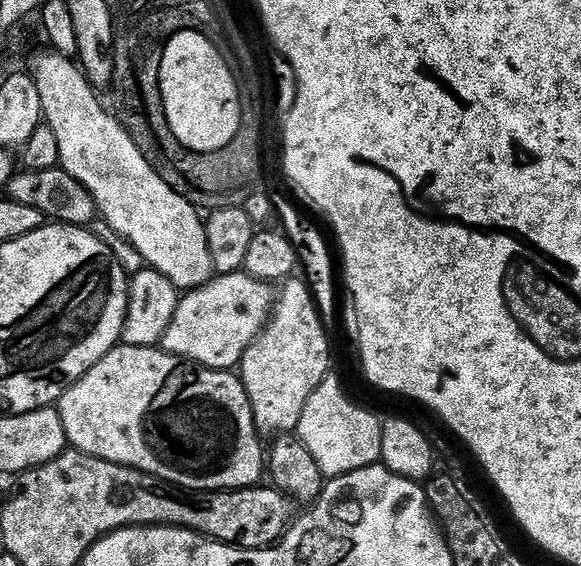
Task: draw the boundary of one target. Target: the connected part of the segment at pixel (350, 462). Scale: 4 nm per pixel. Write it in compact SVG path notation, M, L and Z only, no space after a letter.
M336 375L328 376L308 400L302 411L298 436L319 462L320 469L328 479L375 465L384 456L384 427L381 418L355 405Z

